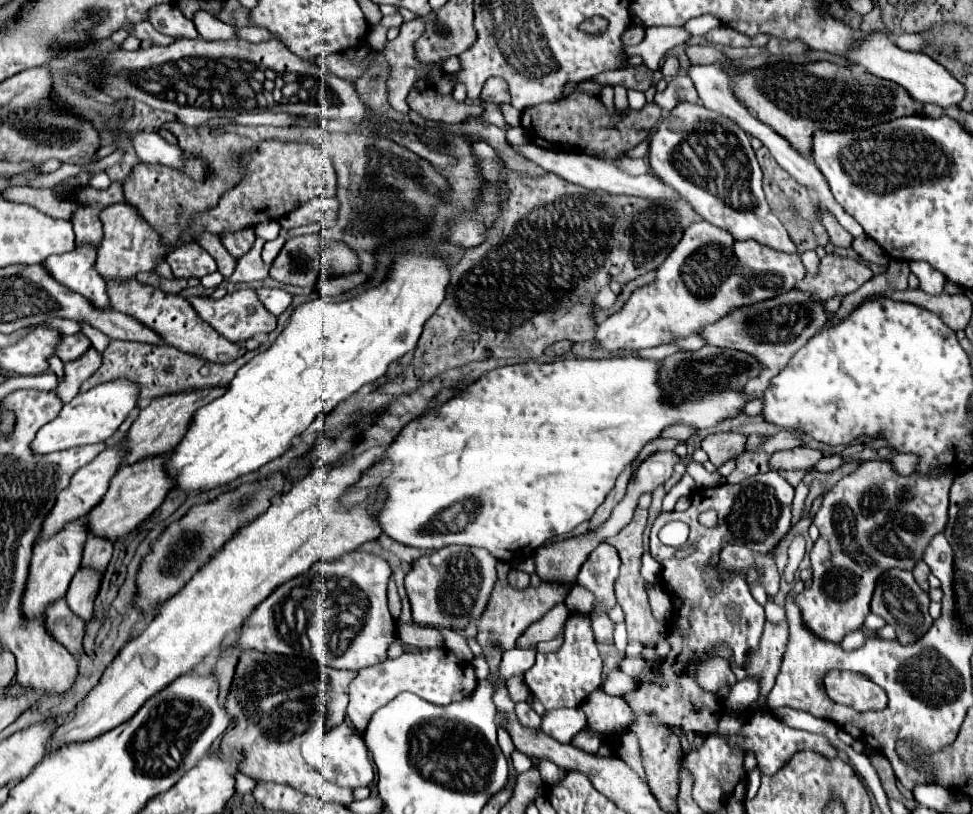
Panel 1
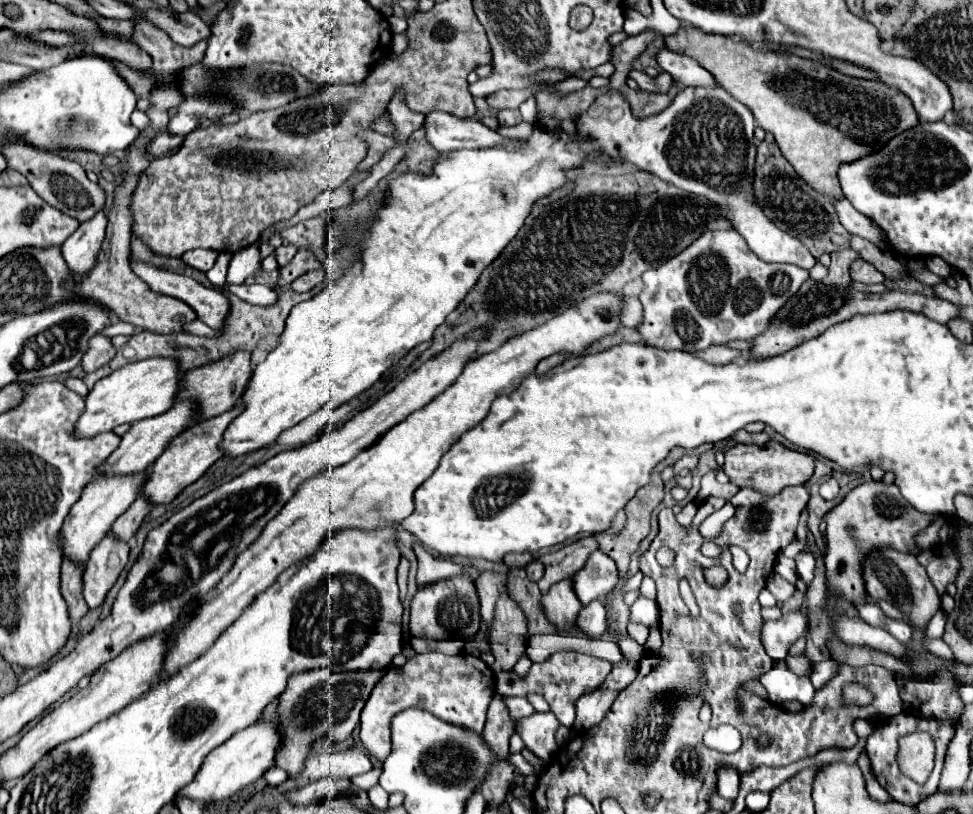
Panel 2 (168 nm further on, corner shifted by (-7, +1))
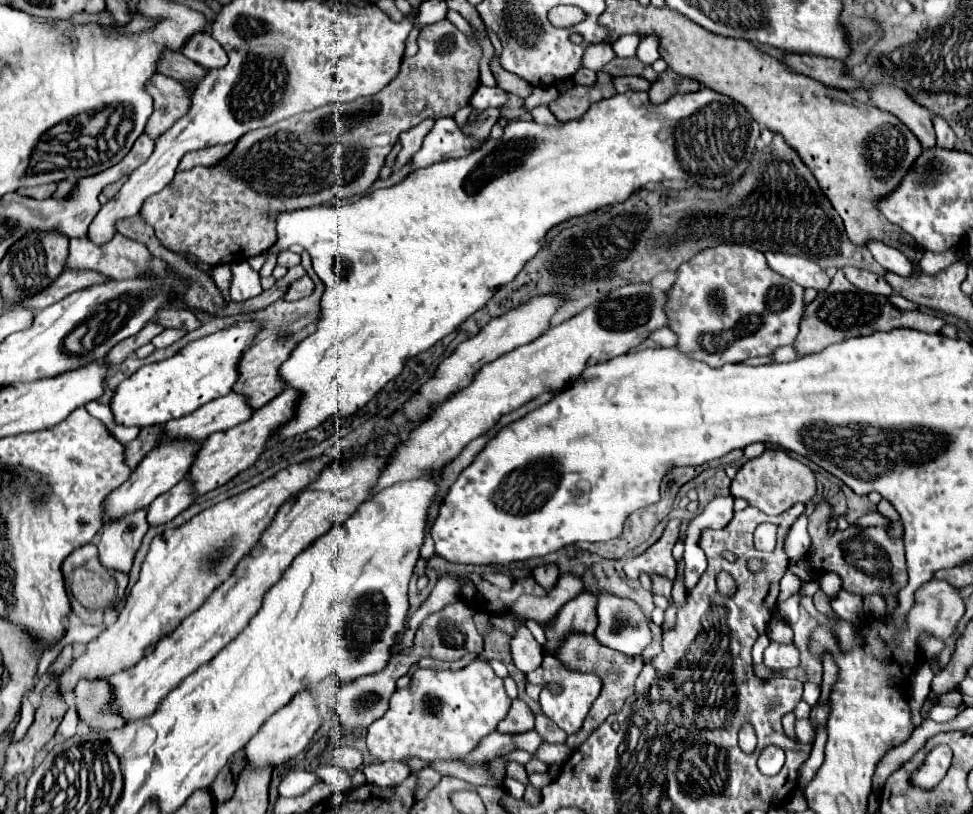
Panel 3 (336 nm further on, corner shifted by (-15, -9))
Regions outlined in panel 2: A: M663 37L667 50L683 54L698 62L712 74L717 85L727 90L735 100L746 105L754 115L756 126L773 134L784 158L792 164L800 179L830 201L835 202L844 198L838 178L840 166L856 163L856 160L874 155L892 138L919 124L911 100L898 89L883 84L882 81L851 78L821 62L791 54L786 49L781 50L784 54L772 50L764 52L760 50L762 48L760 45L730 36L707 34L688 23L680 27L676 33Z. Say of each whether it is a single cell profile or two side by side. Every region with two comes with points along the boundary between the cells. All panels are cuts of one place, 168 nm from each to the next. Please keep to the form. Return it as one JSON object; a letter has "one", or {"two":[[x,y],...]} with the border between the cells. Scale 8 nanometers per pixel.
{"A":"one"}

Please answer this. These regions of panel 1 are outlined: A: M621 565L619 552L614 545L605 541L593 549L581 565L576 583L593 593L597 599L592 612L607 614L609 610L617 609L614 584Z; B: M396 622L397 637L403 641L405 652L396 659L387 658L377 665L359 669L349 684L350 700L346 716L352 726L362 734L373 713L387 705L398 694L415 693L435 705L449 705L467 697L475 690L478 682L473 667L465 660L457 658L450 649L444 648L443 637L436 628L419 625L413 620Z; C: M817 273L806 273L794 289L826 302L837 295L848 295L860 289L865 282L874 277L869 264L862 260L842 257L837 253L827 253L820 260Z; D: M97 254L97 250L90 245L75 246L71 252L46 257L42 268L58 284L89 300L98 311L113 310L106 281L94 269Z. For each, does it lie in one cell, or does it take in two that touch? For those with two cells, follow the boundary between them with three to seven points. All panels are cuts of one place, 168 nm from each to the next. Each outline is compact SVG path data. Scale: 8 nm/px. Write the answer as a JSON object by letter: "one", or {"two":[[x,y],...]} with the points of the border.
{"A":"one","B":{"two":[[443,646],[423,649],[406,648]]},"C":"one","D":"one"}

